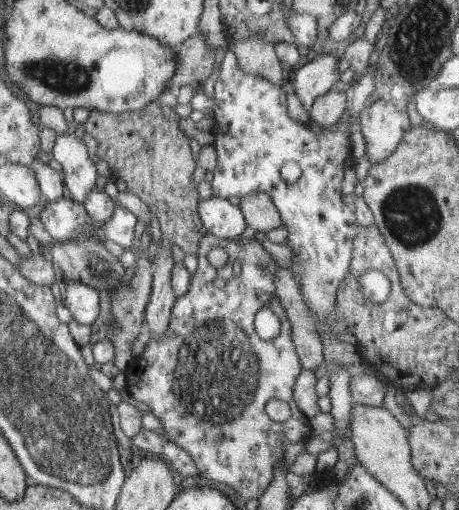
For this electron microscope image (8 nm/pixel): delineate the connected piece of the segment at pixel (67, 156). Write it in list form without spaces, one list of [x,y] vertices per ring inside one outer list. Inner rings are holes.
[[[62,132],[52,150],[54,160],[62,165],[66,195],[79,204],[84,203],[87,193],[96,186],[96,166],[88,155],[88,145],[76,137],[76,133]]]

